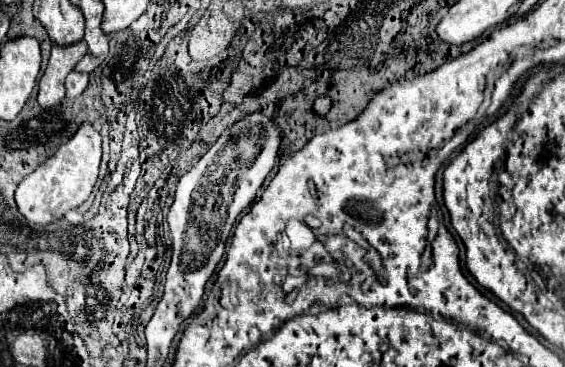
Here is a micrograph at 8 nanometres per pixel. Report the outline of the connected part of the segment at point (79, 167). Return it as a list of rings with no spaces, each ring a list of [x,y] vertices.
[[[84,122],[78,132],[62,144],[44,164],[28,174],[16,188],[16,204],[24,218],[34,218],[36,224],[52,224],[60,220],[68,210],[84,204],[98,180],[98,168],[102,158],[102,140],[92,124]]]

